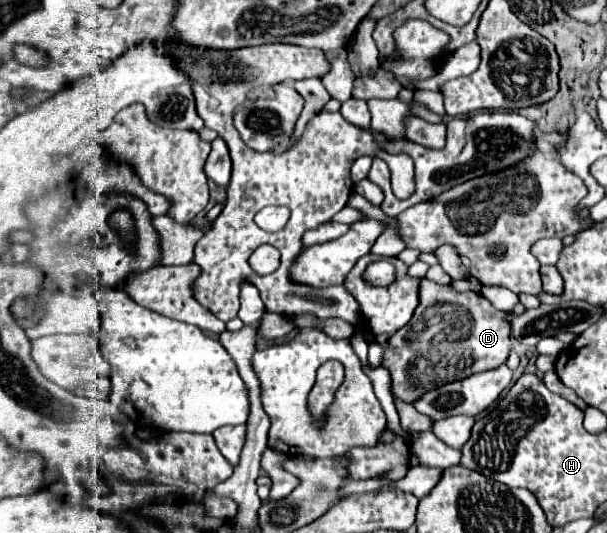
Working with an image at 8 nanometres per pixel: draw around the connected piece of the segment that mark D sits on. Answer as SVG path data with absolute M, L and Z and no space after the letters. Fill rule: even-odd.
M424 278L420 282L418 308L414 310L412 320L394 332L384 348L382 366L392 374L394 396L406 404L414 404L426 390L504 364L512 348L512 336L502 314L504 312L496 310L482 294L458 294L452 286L438 286ZM426 320L440 320L438 326L430 328L430 334Z

